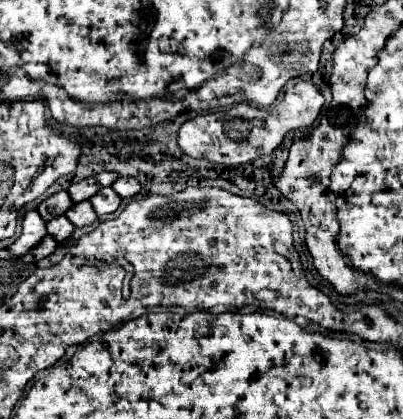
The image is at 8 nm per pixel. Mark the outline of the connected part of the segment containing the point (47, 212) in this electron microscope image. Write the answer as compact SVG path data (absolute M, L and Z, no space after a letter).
M59 191L59 193L51 195L49 199L45 199L45 201L37 207L37 211L39 211L39 215L41 215L45 221L51 221L53 217L65 215L65 211L67 211L71 205L73 205L73 201L71 201L69 193L67 193L67 191Z

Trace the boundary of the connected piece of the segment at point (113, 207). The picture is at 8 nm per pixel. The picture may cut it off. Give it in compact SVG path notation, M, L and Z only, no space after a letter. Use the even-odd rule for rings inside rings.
M111 187L101 189L101 191L99 191L97 195L93 195L93 199L89 199L89 201L91 201L91 205L93 205L93 209L95 209L97 215L109 215L109 213L117 211L119 205L121 205L121 197L119 197Z

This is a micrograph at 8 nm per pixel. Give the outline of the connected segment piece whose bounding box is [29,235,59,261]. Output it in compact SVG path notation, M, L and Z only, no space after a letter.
M47 235L37 247L33 247L33 251L29 251L29 257L31 257L31 261L41 261L41 259L45 259L45 257L49 257L53 251L55 251L55 247L57 247L59 243L51 237L51 235Z

